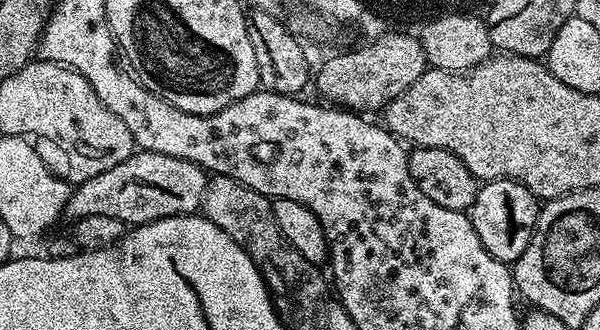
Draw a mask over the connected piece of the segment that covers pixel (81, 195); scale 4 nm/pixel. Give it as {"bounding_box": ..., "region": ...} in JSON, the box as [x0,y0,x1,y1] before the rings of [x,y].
{"bounding_box":[64,149,206,228],"region":[[[138,149],[123,164],[115,164],[115,168],[99,172],[99,176],[80,179],[78,186],[72,187],[64,217],[76,220],[83,216],[112,216],[132,228],[171,216],[195,214],[200,211],[206,181],[206,171],[191,160]]]}

